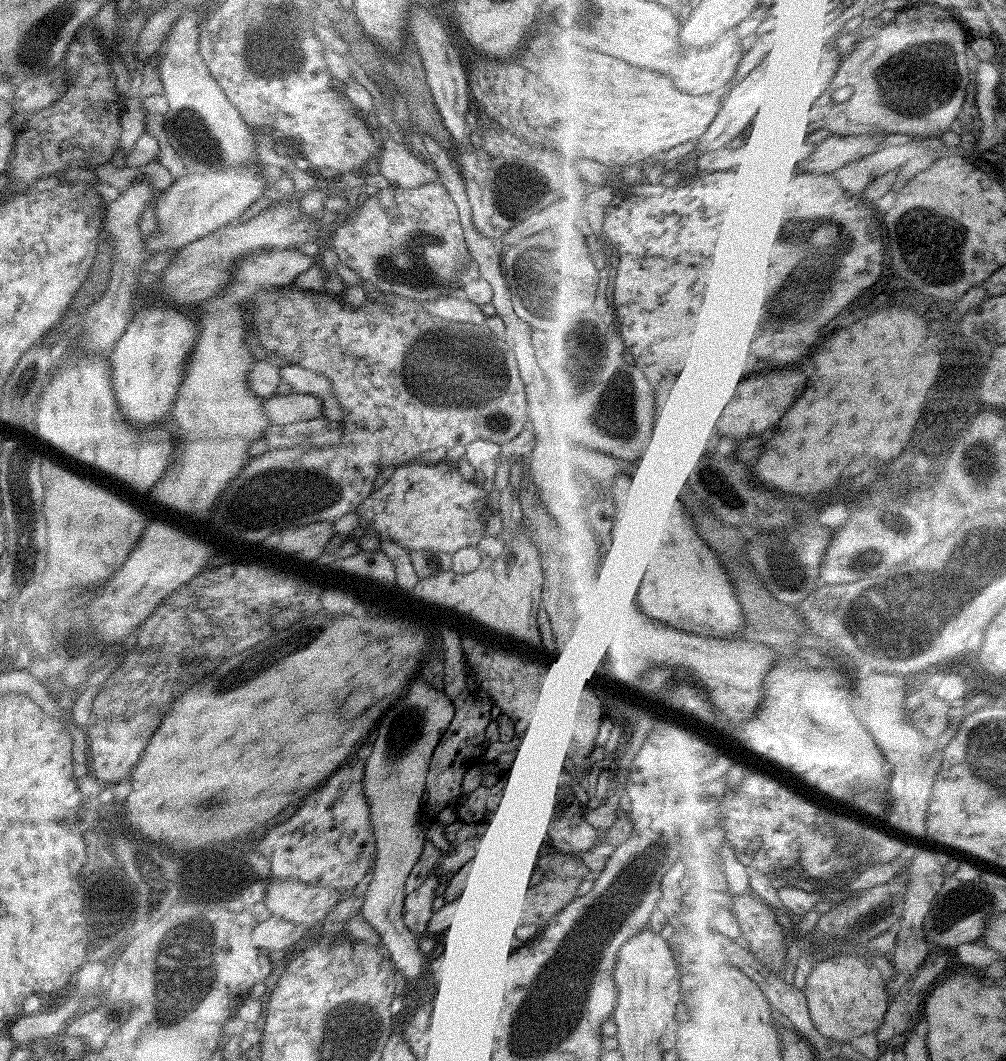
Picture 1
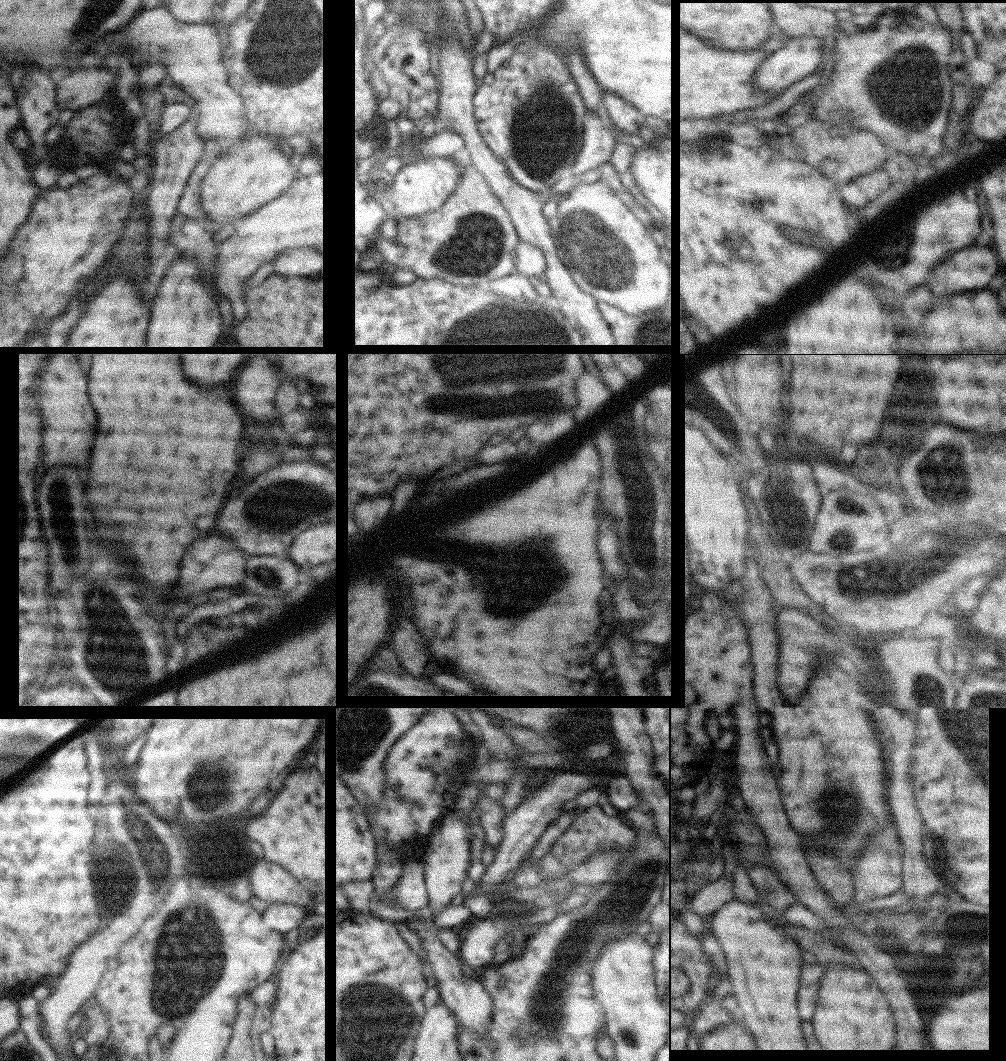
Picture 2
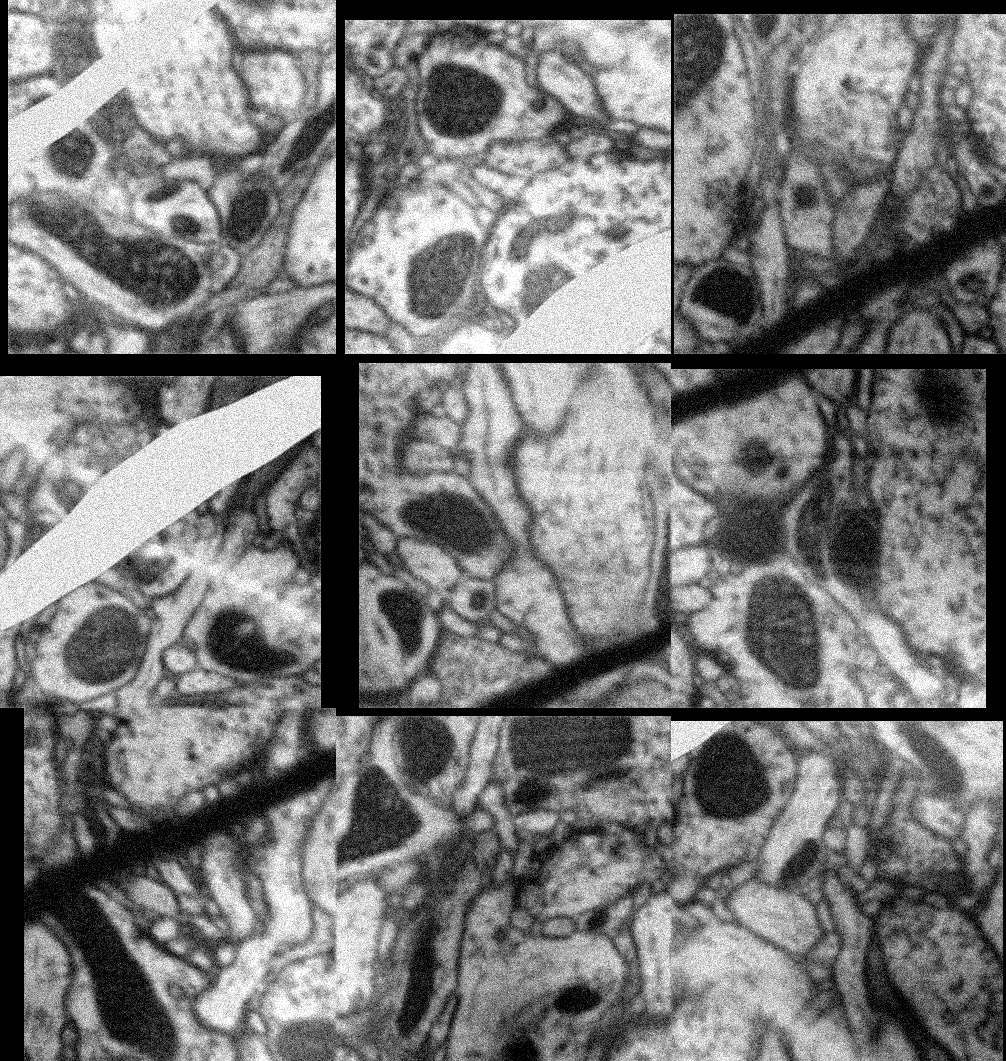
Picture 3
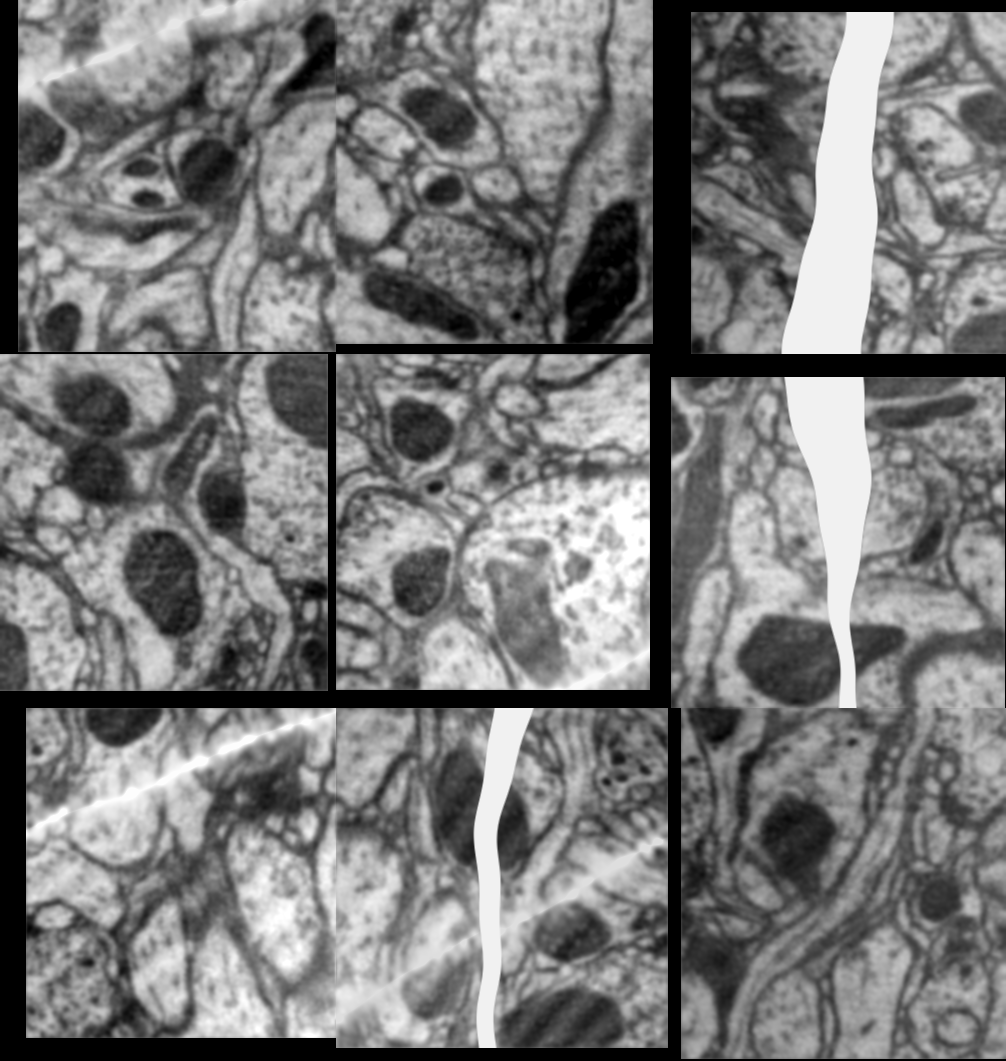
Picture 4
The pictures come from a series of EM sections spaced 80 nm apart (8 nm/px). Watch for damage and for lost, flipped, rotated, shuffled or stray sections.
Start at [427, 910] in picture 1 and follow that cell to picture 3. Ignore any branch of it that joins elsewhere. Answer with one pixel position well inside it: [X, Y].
[219, 875]

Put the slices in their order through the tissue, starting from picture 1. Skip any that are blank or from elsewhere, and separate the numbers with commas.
1, 3, 2, 4

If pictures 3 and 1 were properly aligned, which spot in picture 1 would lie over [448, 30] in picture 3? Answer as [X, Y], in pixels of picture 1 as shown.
[937, 5]

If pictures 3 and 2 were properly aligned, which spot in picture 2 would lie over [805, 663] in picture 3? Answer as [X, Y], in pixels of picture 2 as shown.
[172, 989]

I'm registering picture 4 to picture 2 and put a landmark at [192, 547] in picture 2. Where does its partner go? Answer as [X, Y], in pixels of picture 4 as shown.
[518, 166]

